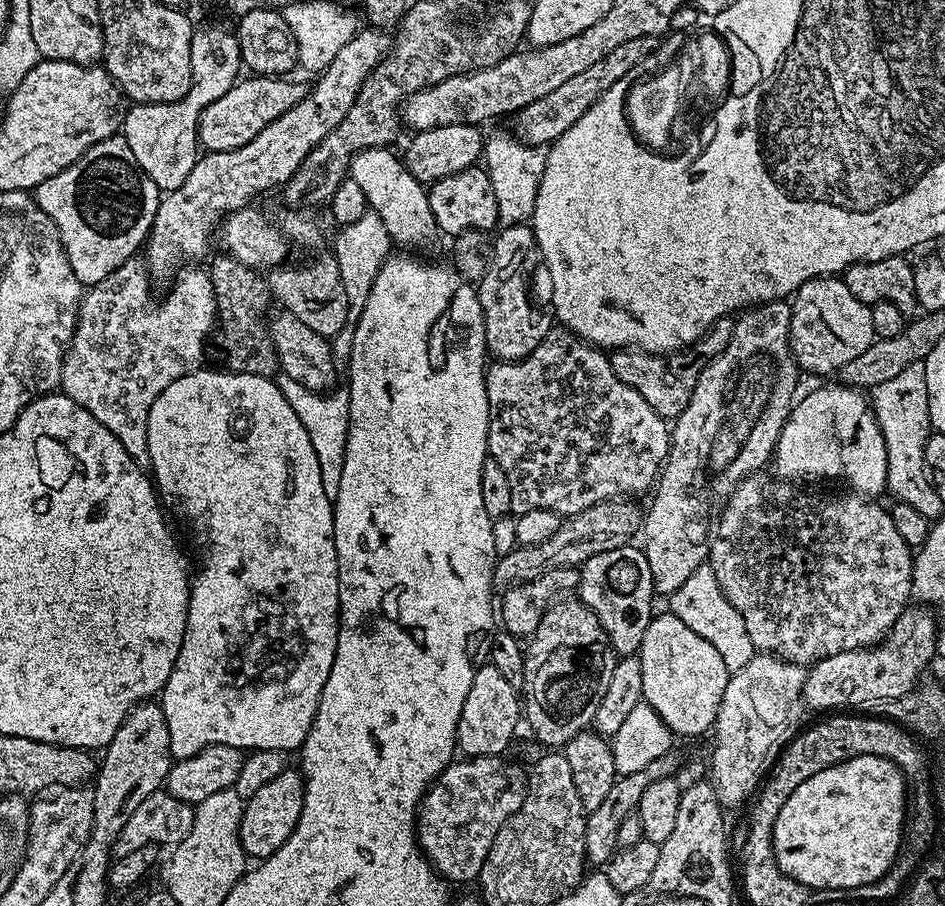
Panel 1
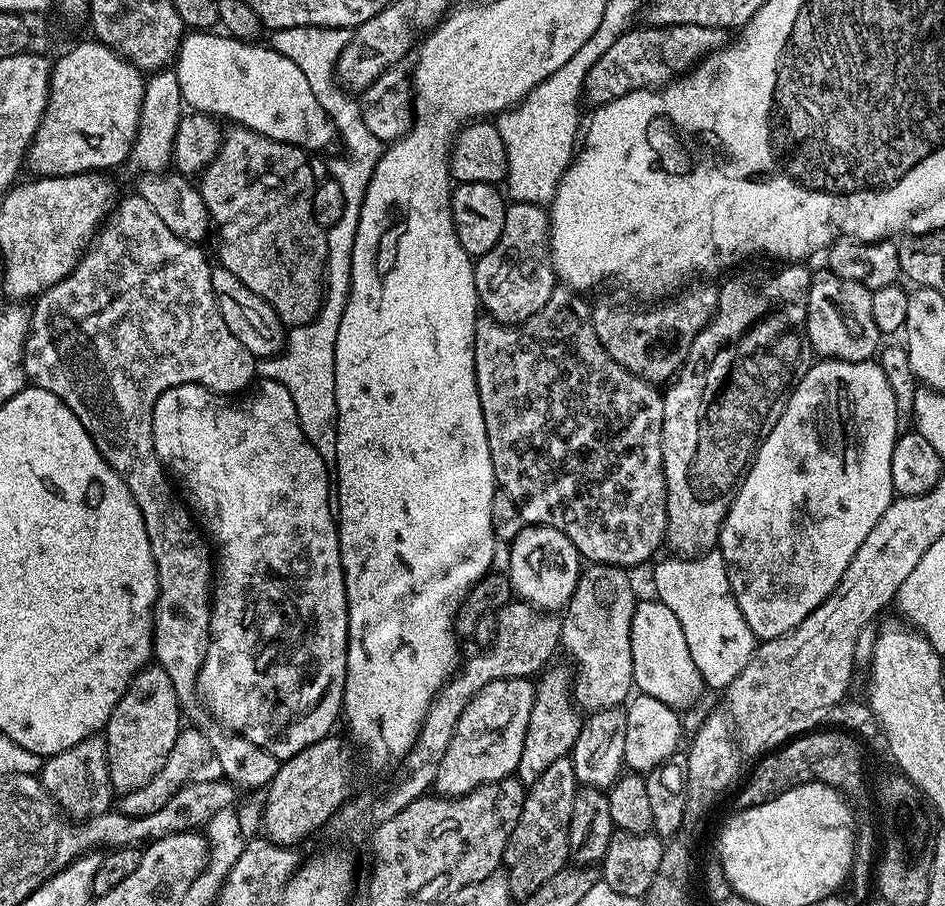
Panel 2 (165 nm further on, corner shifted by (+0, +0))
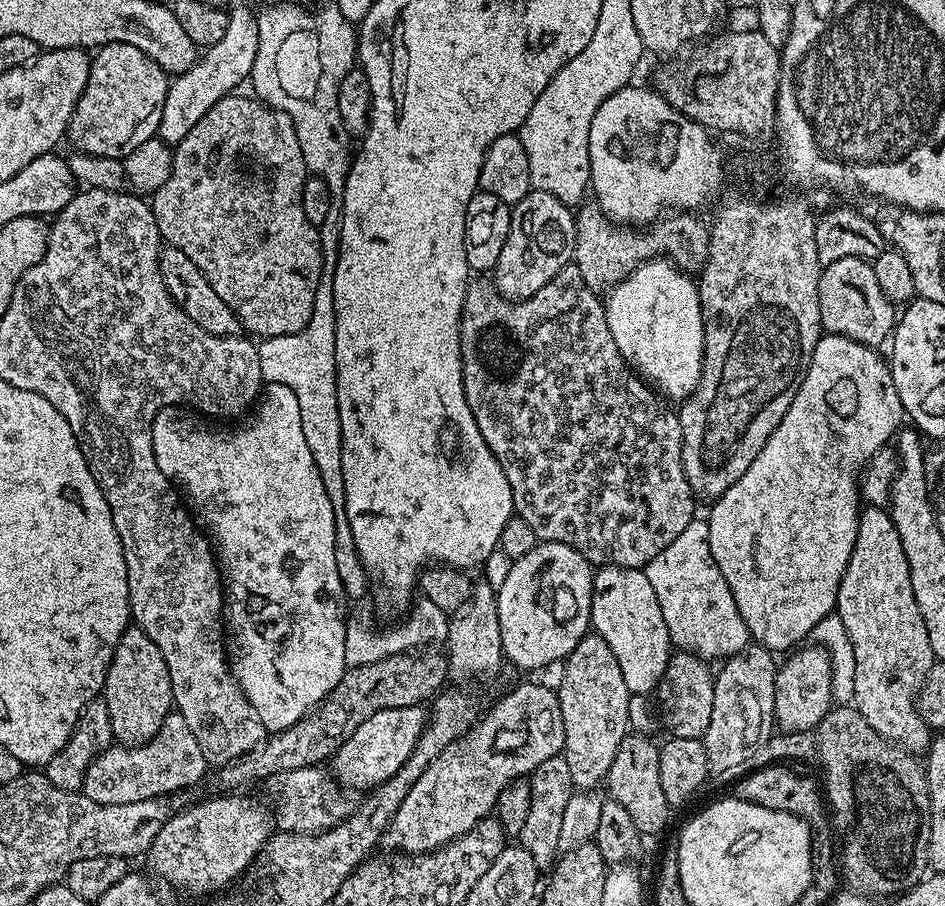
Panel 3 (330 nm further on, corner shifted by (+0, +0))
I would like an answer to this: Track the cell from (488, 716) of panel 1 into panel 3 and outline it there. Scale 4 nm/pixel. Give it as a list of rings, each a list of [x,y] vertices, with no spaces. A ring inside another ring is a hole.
[[[520,684],[510,689],[485,716],[483,713],[460,739],[446,746],[446,750],[422,770],[422,778],[410,786],[406,798],[402,798],[402,806],[398,806],[394,814],[386,833],[386,844],[388,840],[392,847],[389,849],[419,854],[457,840],[495,809],[498,794],[509,782],[527,777],[539,764],[546,762],[546,758],[559,756],[563,750],[564,723],[559,695],[544,684]]]

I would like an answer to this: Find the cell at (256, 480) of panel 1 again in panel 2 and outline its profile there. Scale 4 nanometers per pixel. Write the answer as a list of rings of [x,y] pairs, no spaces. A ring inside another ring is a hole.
[[[261,379],[251,390],[236,395],[211,392],[201,384],[174,386],[162,393],[158,402],[154,402],[152,433],[154,450],[158,454],[160,463],[171,475],[173,472],[180,479],[180,484],[184,487],[183,495],[186,497],[187,507],[195,523],[202,529],[203,535],[207,537],[214,549],[212,617],[208,627],[206,658],[202,662],[196,687],[199,699],[207,711],[208,708],[212,711],[212,716],[216,719],[213,721],[217,725],[227,728],[230,732],[239,732],[250,742],[262,744],[281,762],[289,760],[294,754],[306,750],[306,746],[329,736],[335,729],[332,727],[335,726],[336,720],[338,724],[341,719],[344,705],[346,654],[348,653],[348,603],[344,571],[340,561],[338,520],[334,515],[334,500],[330,495],[329,465],[325,464],[318,450],[314,450],[314,446],[310,446],[310,442],[302,434],[294,398],[290,398],[290,390],[286,390],[286,386],[282,386],[277,380]]]

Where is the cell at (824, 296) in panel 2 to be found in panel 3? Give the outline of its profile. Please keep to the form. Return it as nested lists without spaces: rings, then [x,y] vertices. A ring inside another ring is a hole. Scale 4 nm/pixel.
[[[842,258],[827,265],[818,282],[818,314],[820,327],[833,336],[845,336],[859,344],[880,346],[893,335],[898,319],[897,309],[882,294],[874,270],[867,260]]]

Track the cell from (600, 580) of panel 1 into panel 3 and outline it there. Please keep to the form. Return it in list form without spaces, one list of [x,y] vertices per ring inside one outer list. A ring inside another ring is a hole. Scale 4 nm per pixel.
[[[589,634],[583,636],[574,646],[568,659],[563,661],[564,673],[560,676],[558,695],[562,706],[562,722],[564,723],[564,750],[566,766],[570,766],[570,778],[573,785],[580,790],[592,790],[605,783],[610,762],[614,762],[614,754],[618,754],[618,746],[622,746],[622,738],[629,735],[628,698],[629,691],[622,679],[622,669],[618,666],[618,658],[614,658],[614,650],[606,646],[601,636]]]

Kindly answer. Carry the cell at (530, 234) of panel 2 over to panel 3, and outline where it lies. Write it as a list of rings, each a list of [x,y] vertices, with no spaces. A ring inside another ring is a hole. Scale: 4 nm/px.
[[[535,190],[511,205],[511,210],[510,234],[506,234],[502,254],[498,254],[494,283],[508,300],[525,300],[538,294],[538,290],[542,290],[542,286],[546,286],[546,282],[558,274],[558,270],[573,263],[576,218],[573,209],[558,202],[554,194]]]

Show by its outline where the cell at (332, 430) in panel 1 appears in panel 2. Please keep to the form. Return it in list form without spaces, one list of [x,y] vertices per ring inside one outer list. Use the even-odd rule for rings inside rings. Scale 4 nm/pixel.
[[[281,28],[275,33],[276,40],[274,46],[282,54],[286,54],[286,58],[290,58],[290,62],[296,63],[302,69],[302,74],[306,74],[306,78],[310,81],[310,90],[314,90],[314,94],[318,98],[318,102],[322,106],[322,110],[326,110],[326,114],[332,117],[332,125],[335,126],[339,139],[344,139],[344,144],[348,147],[348,153],[340,156],[337,160],[332,160],[328,164],[331,179],[338,182],[338,186],[342,186],[342,194],[344,195],[344,210],[342,218],[338,218],[338,222],[330,229],[328,234],[328,267],[326,269],[326,283],[324,286],[324,301],[320,304],[320,313],[308,324],[295,325],[287,333],[286,350],[264,359],[258,364],[258,372],[265,380],[277,380],[282,386],[286,386],[286,390],[290,390],[290,398],[294,398],[294,406],[298,410],[298,418],[302,426],[302,434],[310,442],[310,446],[314,446],[314,450],[318,450],[320,457],[324,459],[325,464],[332,466],[336,463],[336,387],[334,386],[334,350],[338,342],[338,326],[342,326],[342,314],[346,314],[346,304],[348,295],[352,286],[352,255],[355,252],[355,238],[358,234],[358,222],[360,221],[360,211],[362,210],[362,202],[364,195],[368,189],[370,178],[376,169],[376,163],[380,160],[382,151],[382,142],[374,134],[370,132],[366,126],[366,122],[362,120],[360,113],[359,99],[347,96],[349,93],[338,83],[336,75],[336,67],[339,62],[340,55],[344,52],[344,48],[352,40],[352,32],[347,28],[337,28],[329,30],[326,28]]]

